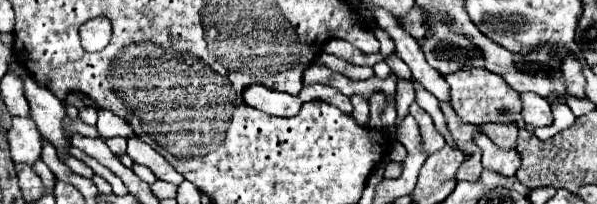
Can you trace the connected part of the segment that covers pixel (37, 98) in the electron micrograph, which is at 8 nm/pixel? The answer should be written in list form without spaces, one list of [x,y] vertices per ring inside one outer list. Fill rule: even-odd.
[[[19,67],[19,73],[25,77],[25,95],[29,99],[29,107],[31,107],[31,117],[39,127],[39,133],[57,149],[59,159],[65,163],[65,159],[69,157],[69,139],[65,135],[65,105],[63,101],[59,101],[55,95],[51,95],[51,91],[47,91],[47,87],[39,87],[29,75],[27,71],[23,71]]]

